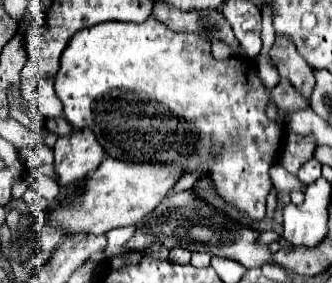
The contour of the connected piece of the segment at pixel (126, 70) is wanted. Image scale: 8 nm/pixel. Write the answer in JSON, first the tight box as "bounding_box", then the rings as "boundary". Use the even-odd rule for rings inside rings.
{"bounding_box":[55,16,309,222],"boundary":[[[153,16],[141,24],[103,22],[73,36],[61,56],[61,68],[55,76],[55,92],[63,102],[67,122],[73,128],[85,126],[93,130],[107,156],[123,162],[179,162],[185,172],[195,172],[199,166],[207,164],[207,176],[211,178],[215,192],[229,206],[255,222],[265,218],[265,198],[273,188],[269,170],[281,152],[285,120],[289,114],[309,106],[309,100],[289,80],[281,80],[279,86],[269,90],[261,82],[251,60],[241,56],[215,60],[209,40],[187,32],[175,32]],[[159,102],[181,102],[181,112],[187,112],[189,118],[165,114],[165,110],[159,108]],[[269,104],[277,106],[277,120],[267,118],[265,110]]]}

